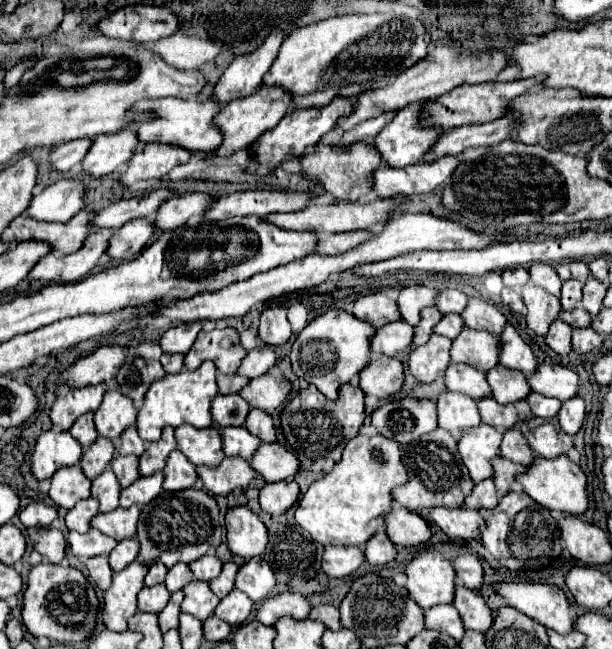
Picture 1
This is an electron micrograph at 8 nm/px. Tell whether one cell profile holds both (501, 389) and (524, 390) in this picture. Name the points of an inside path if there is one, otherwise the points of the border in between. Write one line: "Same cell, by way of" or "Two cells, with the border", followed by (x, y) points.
Same cell, by way of (502, 390)

